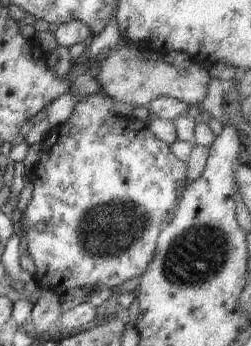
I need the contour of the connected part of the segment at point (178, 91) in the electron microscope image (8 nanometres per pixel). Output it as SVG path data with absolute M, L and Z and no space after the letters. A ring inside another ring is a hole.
M122 44L114 50L105 50L96 60L92 60L95 78L103 92L112 100L147 106L153 99L161 95L176 98L187 106L200 105L207 95L211 84L211 75L204 66L193 63L186 69L176 69L168 64L156 51L145 53L135 44Z

